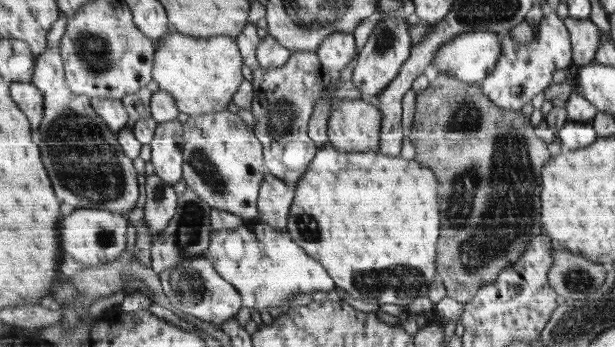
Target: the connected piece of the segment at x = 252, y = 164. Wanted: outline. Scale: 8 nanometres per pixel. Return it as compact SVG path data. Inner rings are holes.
M227 109L207 115L191 115L184 123L184 180L213 209L239 215L244 221L259 221L258 198L266 179L261 140L245 121Z

